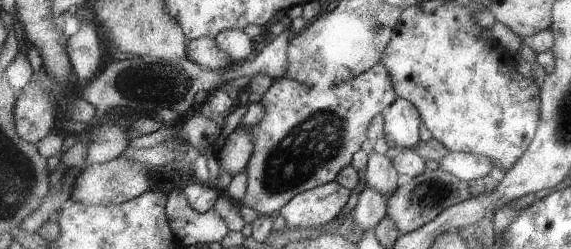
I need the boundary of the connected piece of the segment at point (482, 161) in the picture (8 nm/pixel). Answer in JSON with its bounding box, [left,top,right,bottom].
[439,151,498,181]

